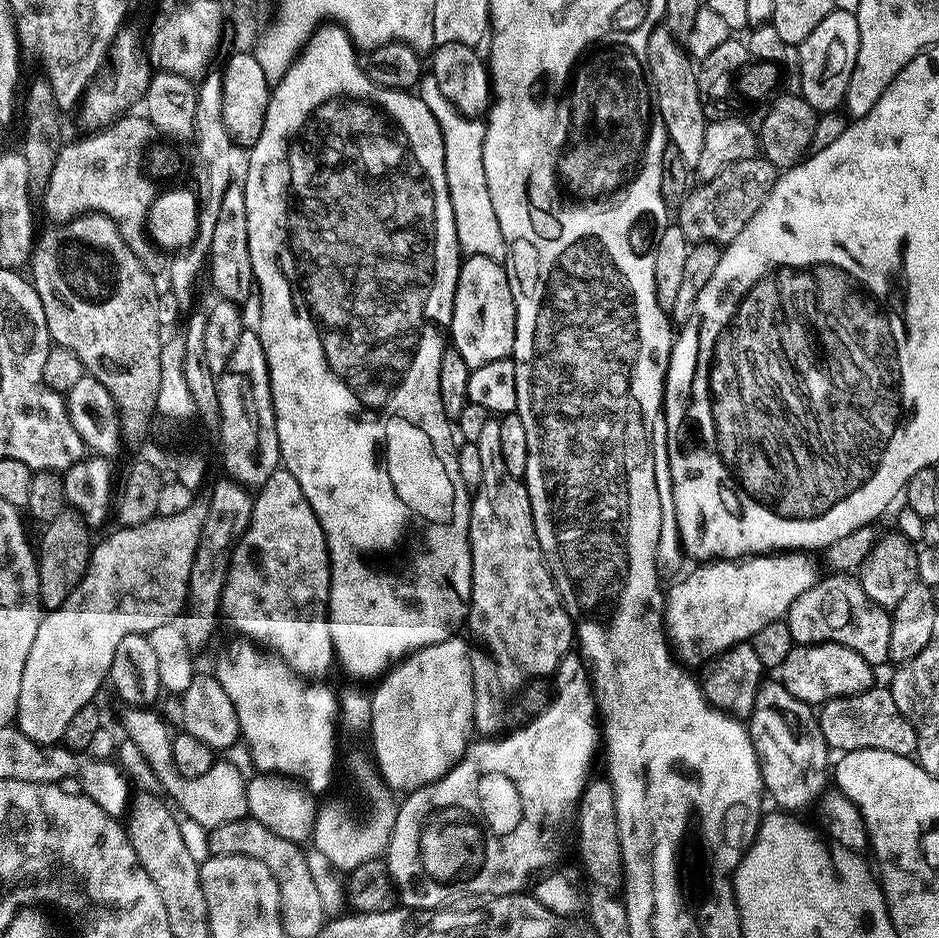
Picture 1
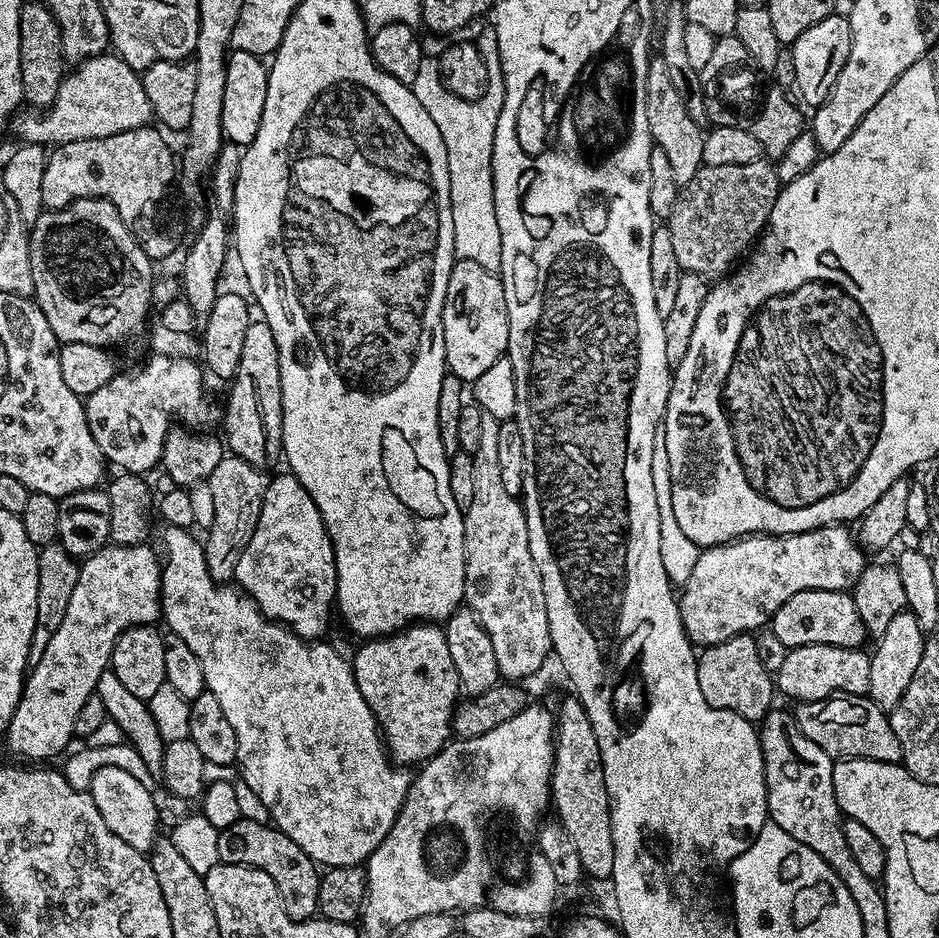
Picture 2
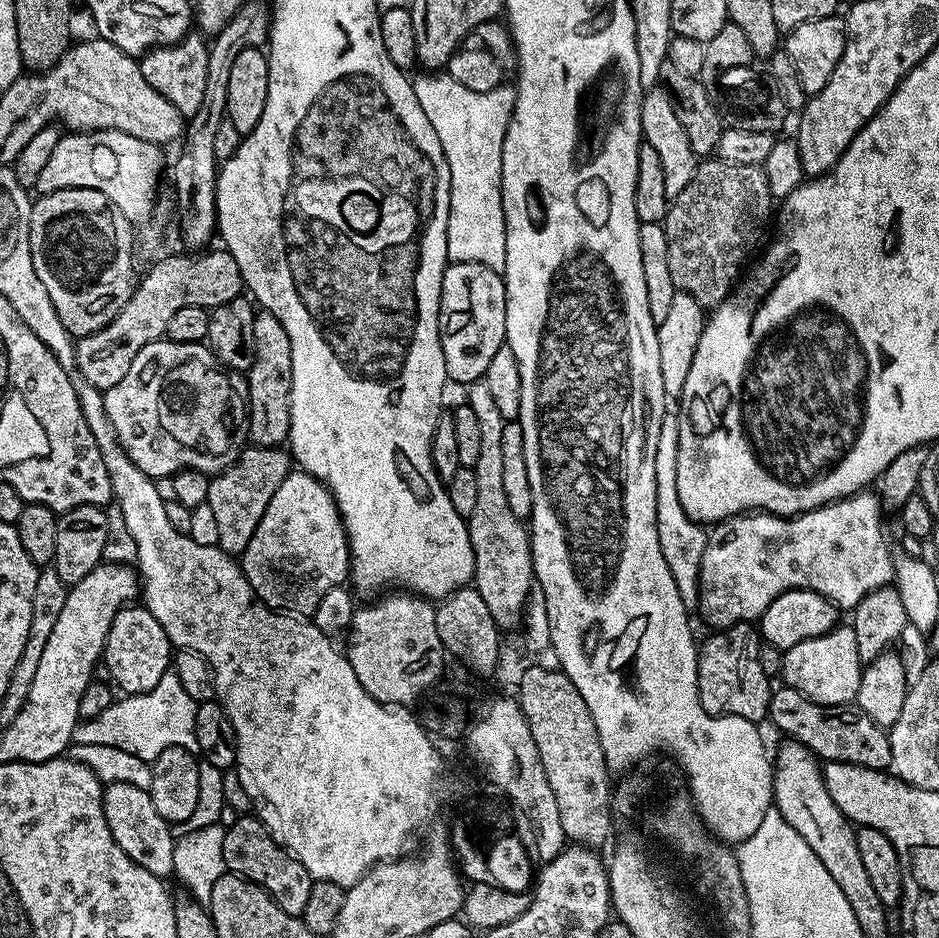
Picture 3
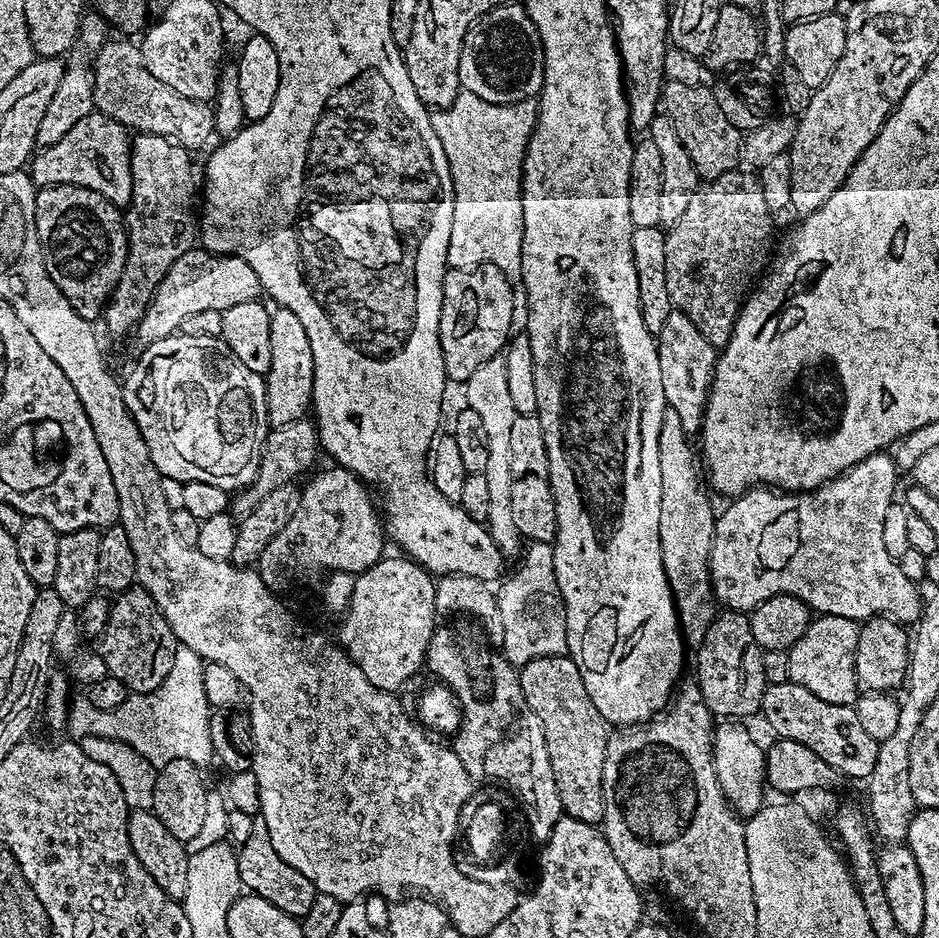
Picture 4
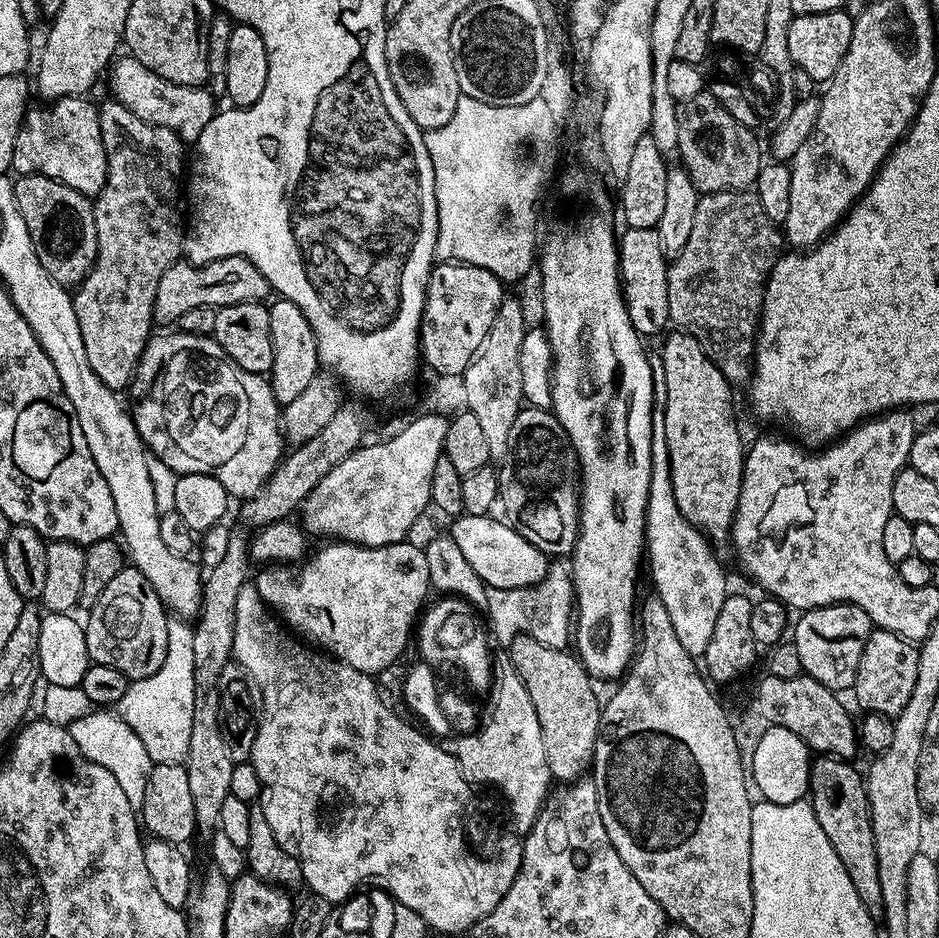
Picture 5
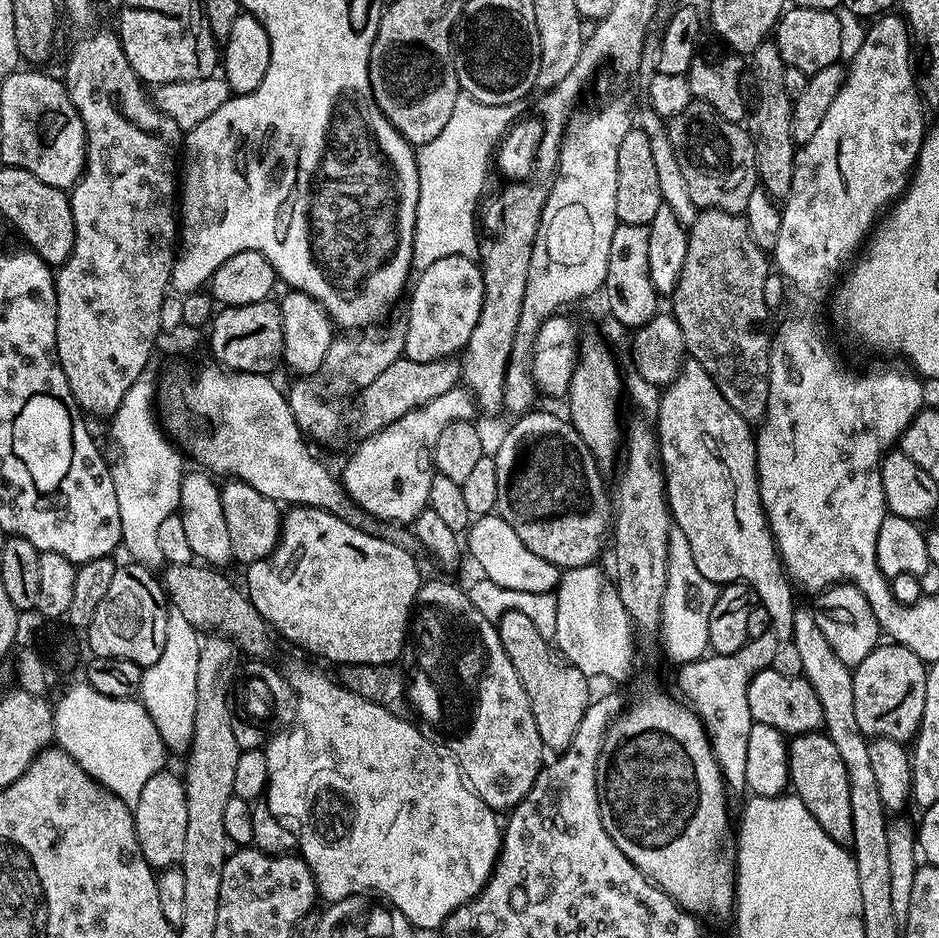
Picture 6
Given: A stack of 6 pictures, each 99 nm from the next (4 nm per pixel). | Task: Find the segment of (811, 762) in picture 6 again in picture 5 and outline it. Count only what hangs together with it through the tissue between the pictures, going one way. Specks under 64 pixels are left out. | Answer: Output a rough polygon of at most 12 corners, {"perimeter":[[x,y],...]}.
{"perimeter":[[817,755],[814,818],[858,898],[884,915],[861,769]]}

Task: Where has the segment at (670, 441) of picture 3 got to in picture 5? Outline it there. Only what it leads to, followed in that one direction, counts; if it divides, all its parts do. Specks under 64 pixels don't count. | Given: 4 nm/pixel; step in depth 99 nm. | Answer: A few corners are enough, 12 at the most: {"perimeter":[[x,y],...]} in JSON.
{"perimeter":[[652,410],[646,564],[678,642],[703,657],[730,594],[713,545],[674,500]]}

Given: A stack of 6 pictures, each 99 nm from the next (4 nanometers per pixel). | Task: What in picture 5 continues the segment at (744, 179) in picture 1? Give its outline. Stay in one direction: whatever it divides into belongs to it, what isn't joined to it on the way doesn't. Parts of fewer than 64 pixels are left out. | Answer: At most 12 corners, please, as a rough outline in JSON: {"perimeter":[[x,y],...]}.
{"perimeter":[[755,191],[703,193],[670,321],[729,384],[754,371],[786,241]]}

